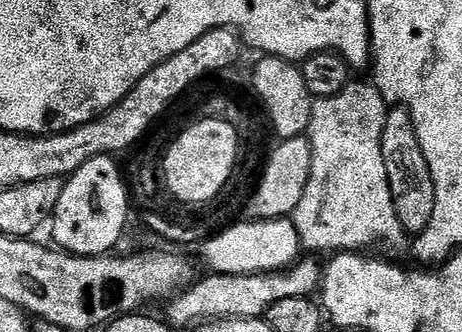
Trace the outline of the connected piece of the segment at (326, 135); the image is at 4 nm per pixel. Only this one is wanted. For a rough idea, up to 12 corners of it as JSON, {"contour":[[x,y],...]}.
{"contour":[[353,79],[312,102],[291,223],[309,254],[406,234],[382,155],[389,104]]}

